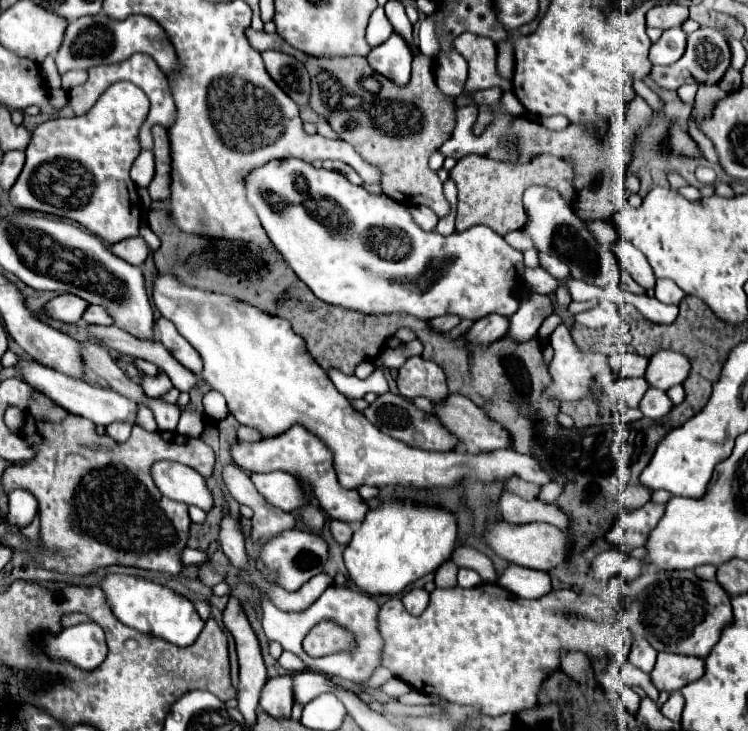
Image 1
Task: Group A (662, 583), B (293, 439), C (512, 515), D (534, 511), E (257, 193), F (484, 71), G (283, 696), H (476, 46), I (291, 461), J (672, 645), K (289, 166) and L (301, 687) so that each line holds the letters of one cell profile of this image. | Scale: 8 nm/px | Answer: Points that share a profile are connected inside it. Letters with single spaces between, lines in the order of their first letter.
A J
B I
C D
E K
F H
G
L

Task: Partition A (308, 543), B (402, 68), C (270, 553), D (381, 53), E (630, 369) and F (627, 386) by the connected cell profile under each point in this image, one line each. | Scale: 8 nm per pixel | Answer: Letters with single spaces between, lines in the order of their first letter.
A C
B D
E
F

